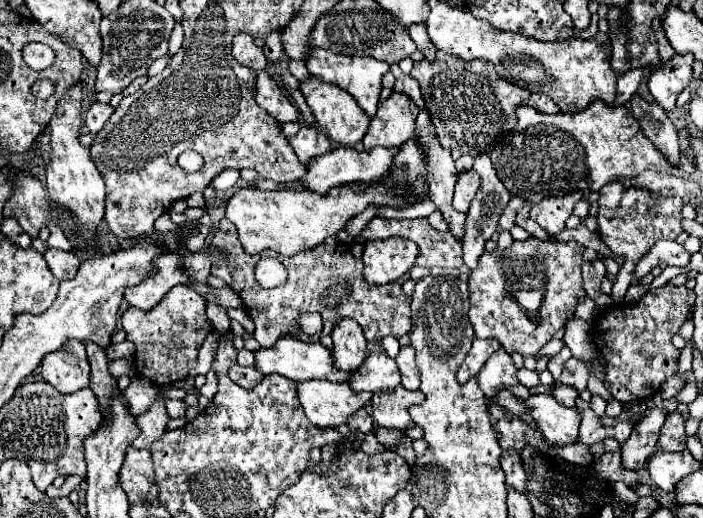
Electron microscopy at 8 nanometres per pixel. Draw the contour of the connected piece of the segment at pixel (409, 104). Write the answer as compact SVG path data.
M393 91L385 101L379 103L379 111L371 117L369 129L363 137L365 151L371 151L375 145L403 145L415 131L417 113L417 105L407 95Z

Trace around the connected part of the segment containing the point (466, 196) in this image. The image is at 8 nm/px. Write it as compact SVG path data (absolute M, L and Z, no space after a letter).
M465 171L459 175L457 185L455 185L455 197L453 197L455 211L467 213L469 203L473 201L479 185L481 185L481 177L477 175L477 171Z

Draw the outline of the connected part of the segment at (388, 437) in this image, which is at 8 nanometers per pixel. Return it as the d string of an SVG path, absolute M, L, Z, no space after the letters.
M379 427L375 433L377 433L379 441L381 441L387 449L395 449L397 441L401 441L401 437L403 437L403 431L397 431L397 429L385 429L385 427Z

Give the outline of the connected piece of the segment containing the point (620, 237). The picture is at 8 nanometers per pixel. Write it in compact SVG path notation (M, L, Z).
M607 183L599 191L599 235L603 243L617 255L623 257L623 267L617 273L617 285L613 287L613 301L617 305L623 303L627 281L637 265L637 261L657 243L659 239L677 239L677 235L683 231L681 227L681 209L683 203L677 197L663 197L663 195L653 195L651 191L641 191L637 187L625 189L621 183Z

